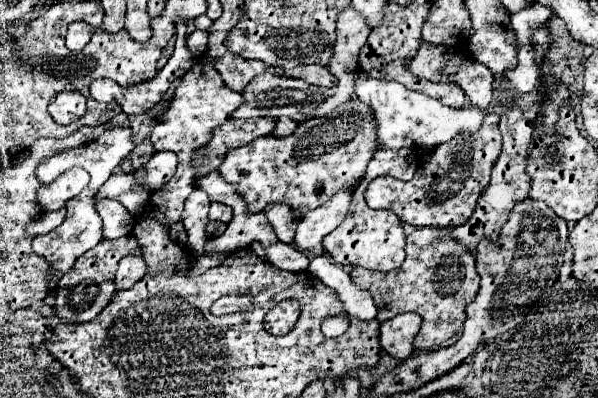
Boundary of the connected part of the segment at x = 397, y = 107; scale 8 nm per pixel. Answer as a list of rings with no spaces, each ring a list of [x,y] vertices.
[[[357,75],[355,79],[355,93],[357,97],[371,107],[373,119],[377,123],[377,145],[385,149],[433,149],[439,143],[449,141],[461,131],[477,131],[483,123],[483,117],[487,111],[477,107],[463,107],[463,109],[451,109],[443,105],[439,99],[433,99],[425,93],[411,91],[401,83],[385,81],[385,79],[371,79],[365,75]]]

